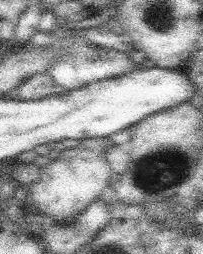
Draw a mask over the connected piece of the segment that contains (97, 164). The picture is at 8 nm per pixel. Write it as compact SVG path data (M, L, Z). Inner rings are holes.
M96 137L82 141L78 147L66 149L45 167L38 181L29 187L29 208L35 209L38 213L45 213L57 223L72 221L109 187L109 179L114 171L105 158L105 151L112 146L112 140L108 137Z

